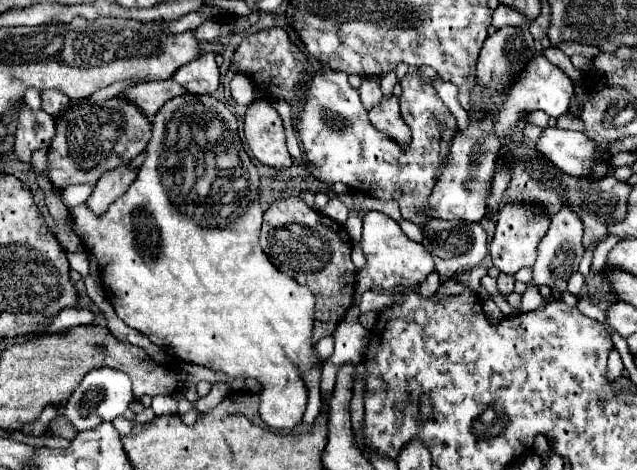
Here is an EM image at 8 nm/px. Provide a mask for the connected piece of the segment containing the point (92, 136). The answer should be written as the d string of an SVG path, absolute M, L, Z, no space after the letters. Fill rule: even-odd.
M108 99L96 107L82 107L78 111L68 111L56 119L70 121L72 125L58 125L56 135L48 149L48 179L54 187L64 189L76 183L96 185L100 175L120 165L128 165L136 155L140 155L150 139L150 119L128 103L126 99ZM72 145L72 157L70 157Z

